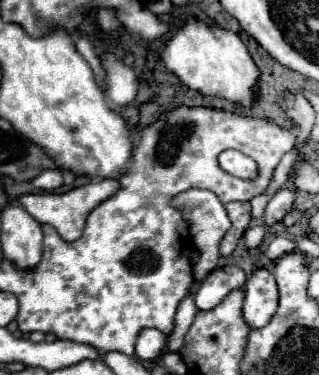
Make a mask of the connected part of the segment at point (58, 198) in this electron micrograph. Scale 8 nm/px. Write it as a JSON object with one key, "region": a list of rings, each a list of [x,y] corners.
{"region":[[[99,178],[99,180],[93,180],[85,186],[79,186],[79,188],[73,188],[69,192],[61,192],[61,194],[55,194],[55,192],[43,192],[43,194],[25,194],[25,196],[19,196],[17,202],[19,206],[23,206],[39,224],[51,224],[59,236],[67,242],[73,242],[81,236],[81,230],[85,226],[85,220],[87,220],[87,214],[99,206],[103,200],[111,198],[117,194],[119,190],[119,180],[117,178]]]}

